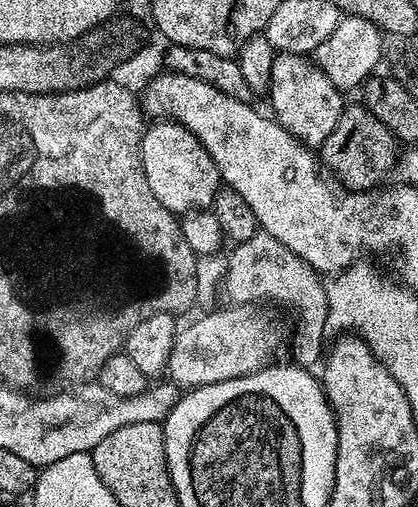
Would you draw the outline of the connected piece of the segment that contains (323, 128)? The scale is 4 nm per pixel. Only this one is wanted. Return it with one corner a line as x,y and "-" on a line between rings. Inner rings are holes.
280,52
275,55
272,62
269,100
271,108
269,111
272,113
273,119
277,120
288,134
311,150
317,149
328,138
328,134
332,134
332,130
336,130
336,122
340,122
340,114
344,107
343,92
336,86
332,86
332,82
328,82
328,76
319,70
317,64
311,62
306,56
297,56
292,52

